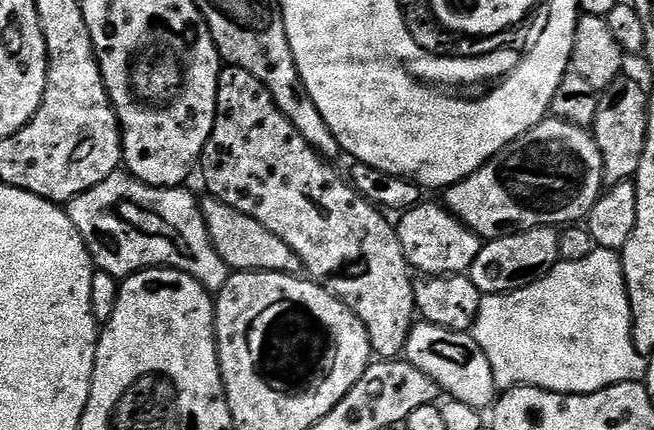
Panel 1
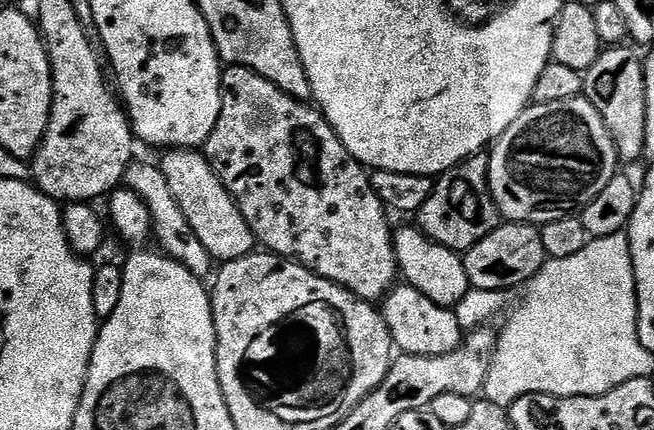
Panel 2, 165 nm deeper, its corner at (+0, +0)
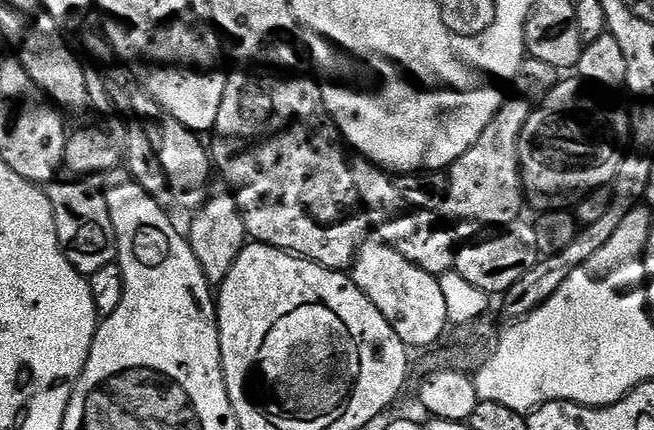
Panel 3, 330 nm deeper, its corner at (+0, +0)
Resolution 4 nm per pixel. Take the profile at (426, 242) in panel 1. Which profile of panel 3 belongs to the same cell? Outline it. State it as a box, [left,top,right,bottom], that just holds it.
[442,99,533,238]

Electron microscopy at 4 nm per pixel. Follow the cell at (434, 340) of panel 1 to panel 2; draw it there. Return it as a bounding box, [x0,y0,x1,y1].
[382,287,462,356]

